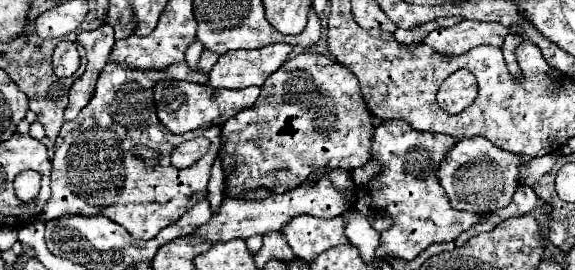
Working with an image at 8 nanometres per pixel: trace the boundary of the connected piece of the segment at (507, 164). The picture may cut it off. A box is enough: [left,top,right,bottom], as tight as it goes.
[438,138,522,212]

